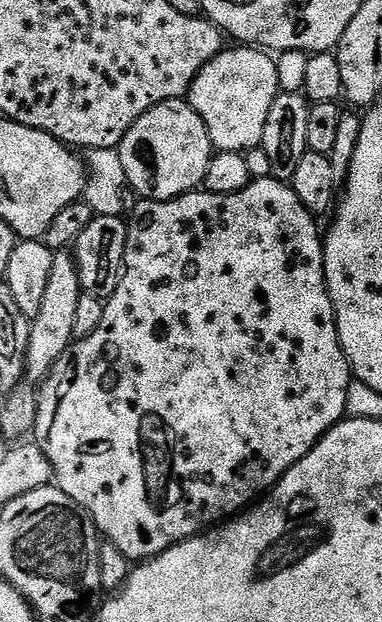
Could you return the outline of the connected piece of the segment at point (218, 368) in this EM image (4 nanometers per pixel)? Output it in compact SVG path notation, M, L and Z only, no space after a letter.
M276 178L254 179L241 192L232 194L209 194L206 192L192 192L183 194L180 198L171 198L167 202L153 202L143 200L138 203L140 206L132 212L131 218L126 219L127 224L127 251L123 261L123 279L119 281L119 287L113 291L111 297L106 299L101 324L97 324L95 331L89 336L78 339L71 343L71 347L58 360L55 361L54 368L50 374L43 379L41 387L38 389L37 416L35 417L35 428L33 431L33 442L39 446L41 452L48 457L49 464L54 470L54 485L59 487L65 496L69 496L78 506L93 520L93 524L98 528L100 535L106 541L117 544L117 549L125 552L125 556L131 559L132 563L142 564L155 558L161 552L173 548L178 542L184 542L190 538L198 538L208 528L214 528L224 520L230 520L240 512L248 509L260 496L266 495L271 487L282 478L284 472L293 468L312 448L314 448L325 435L338 422L344 421L347 414L347 393L349 384L353 380L351 366L347 363L345 352L339 343L339 333L335 323L335 309L331 303L331 297L327 291L327 281L325 280L325 268L323 267L323 243L321 230L316 215L310 214L297 200L297 192L286 182L278 182Z

